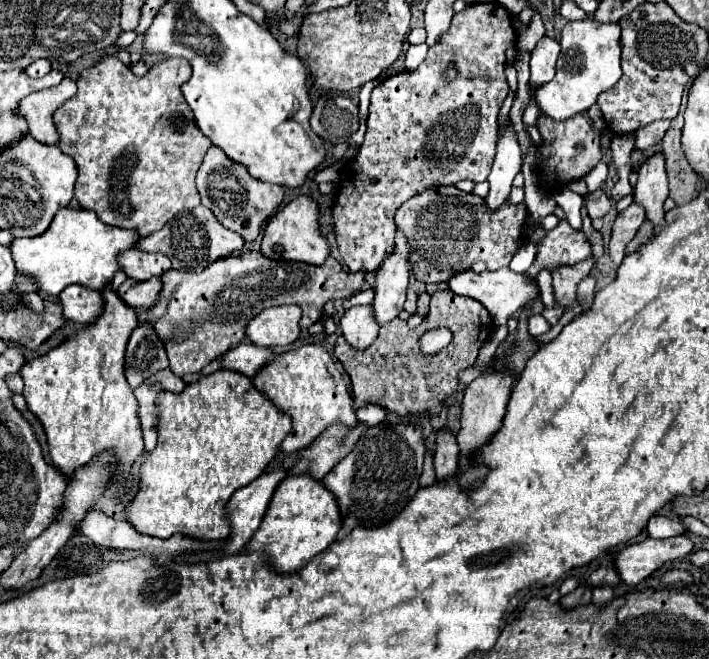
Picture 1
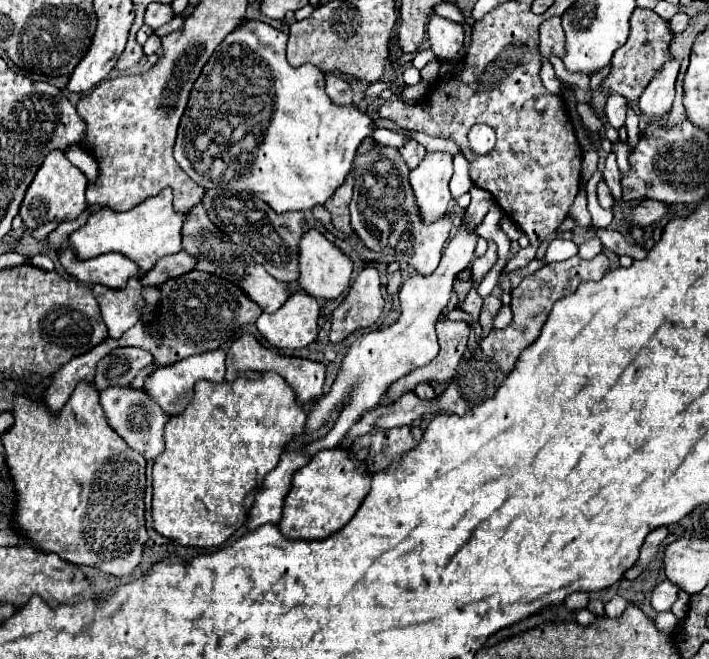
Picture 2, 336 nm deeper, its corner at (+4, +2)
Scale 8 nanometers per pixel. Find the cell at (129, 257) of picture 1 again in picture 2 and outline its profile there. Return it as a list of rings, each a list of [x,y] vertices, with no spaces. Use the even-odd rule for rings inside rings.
[[[179,252],[179,254],[171,254],[171,256],[165,256],[161,258],[155,268],[143,276],[141,282],[145,282],[147,286],[157,286],[161,284],[163,280],[169,280],[169,278],[177,278],[177,276],[183,276],[187,274],[189,270],[195,268],[195,258],[185,254],[185,252]]]

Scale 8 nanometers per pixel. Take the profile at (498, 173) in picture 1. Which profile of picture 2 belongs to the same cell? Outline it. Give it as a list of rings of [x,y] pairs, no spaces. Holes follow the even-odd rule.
[[[463,220],[457,228],[457,234],[449,240],[437,270],[431,276],[411,276],[403,282],[403,286],[399,290],[399,300],[401,300],[399,320],[393,326],[385,328],[383,332],[367,332],[351,344],[347,356],[343,358],[341,370],[331,386],[331,392],[325,394],[323,398],[319,398],[309,408],[305,430],[299,436],[295,436],[291,442],[287,442],[285,452],[301,452],[305,456],[315,456],[319,450],[335,448],[343,440],[343,436],[351,430],[351,426],[365,412],[373,410],[379,404],[379,400],[389,384],[403,378],[411,370],[429,364],[437,356],[439,342],[437,342],[437,334],[435,334],[435,322],[439,320],[443,308],[449,304],[453,280],[455,280],[457,272],[461,272],[473,260],[477,240],[479,240],[477,226],[469,228],[469,224]],[[333,410],[339,410],[339,416],[337,416],[333,428],[329,428],[329,432],[325,436],[313,440],[311,434],[321,430],[329,422],[329,416],[333,414]]]

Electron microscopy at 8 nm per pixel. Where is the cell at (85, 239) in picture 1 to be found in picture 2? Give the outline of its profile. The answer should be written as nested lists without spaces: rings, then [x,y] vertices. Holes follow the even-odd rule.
[[[165,188],[161,190],[157,196],[151,196],[149,200],[143,200],[141,204],[137,204],[135,208],[127,210],[127,212],[117,212],[111,208],[99,208],[97,212],[93,212],[85,226],[81,226],[79,230],[75,230],[69,236],[69,248],[75,252],[77,260],[89,260],[101,254],[109,254],[109,252],[119,252],[123,256],[127,256],[129,260],[133,260],[141,274],[149,272],[155,262],[163,256],[181,252],[181,224],[185,222],[185,214],[177,214],[173,212],[173,204],[171,204],[173,196],[171,190]]]

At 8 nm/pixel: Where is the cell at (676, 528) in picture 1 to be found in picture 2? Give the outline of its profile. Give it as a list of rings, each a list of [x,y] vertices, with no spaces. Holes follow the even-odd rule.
[[[661,582],[655,590],[653,590],[653,596],[651,596],[651,606],[657,610],[657,612],[663,612],[663,610],[671,610],[673,602],[677,600],[679,596],[679,586],[673,584],[673,582]]]

